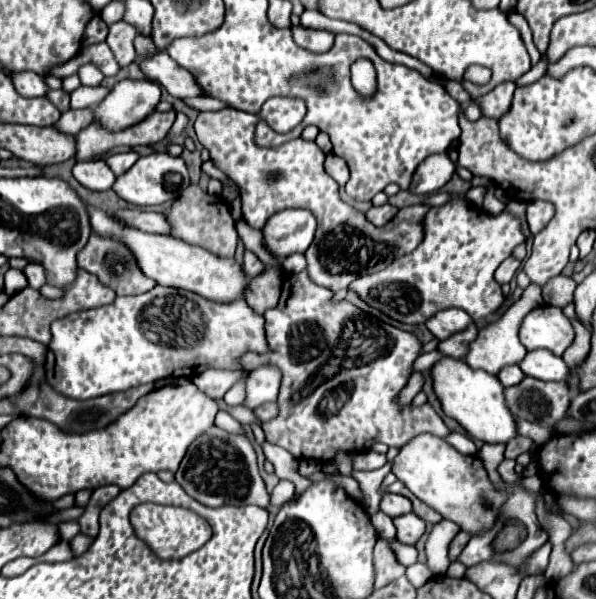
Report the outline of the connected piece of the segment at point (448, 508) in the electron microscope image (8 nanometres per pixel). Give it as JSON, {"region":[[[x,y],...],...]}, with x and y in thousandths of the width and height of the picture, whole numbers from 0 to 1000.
{"region":[[[721,725],[698,728],[661,765],[658,788],[681,808],[681,815],[701,828],[711,841],[738,855],[745,865],[765,871],[775,885],[795,891],[809,881],[822,881],[836,848],[842,845],[842,821],[836,821],[815,791],[815,781],[802,761],[779,761],[748,735]]]}

